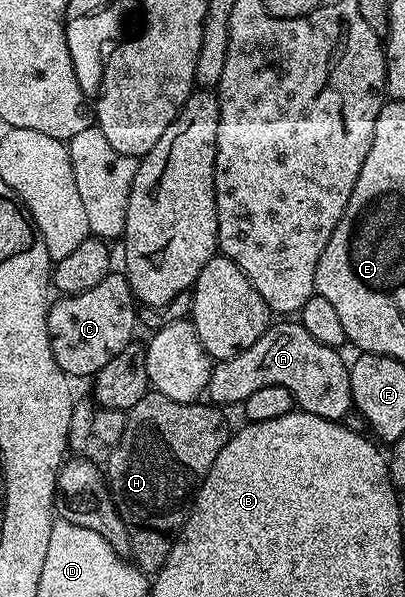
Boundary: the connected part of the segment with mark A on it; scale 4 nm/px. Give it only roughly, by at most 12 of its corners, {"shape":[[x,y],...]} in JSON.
{"shape":[[272,323],[212,367],[206,399],[242,405],[285,386],[302,411],[353,408],[348,361],[305,330]]}

